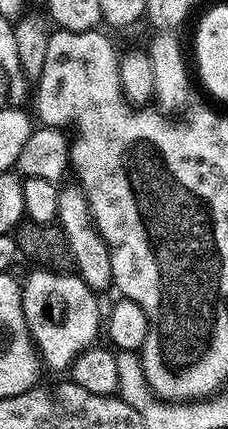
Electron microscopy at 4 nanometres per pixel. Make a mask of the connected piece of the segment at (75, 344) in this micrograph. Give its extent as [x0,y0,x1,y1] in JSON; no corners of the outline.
[21,269,101,369]

